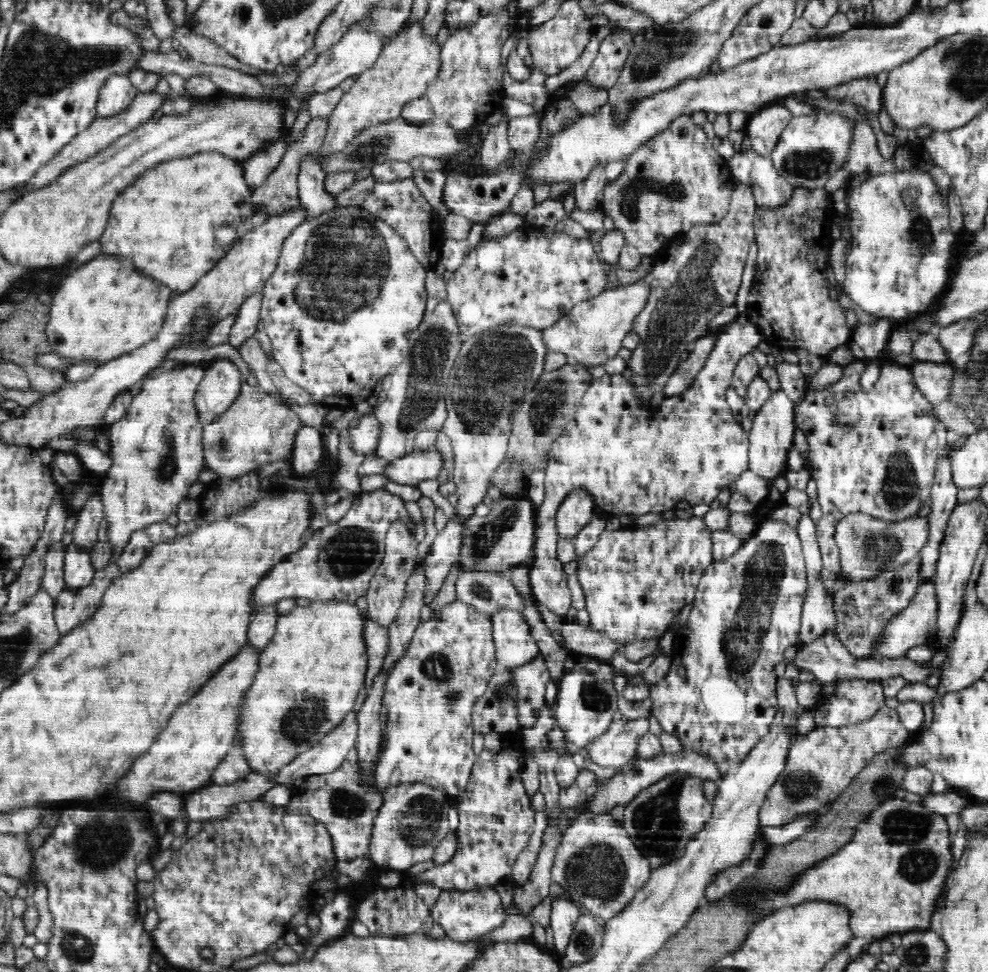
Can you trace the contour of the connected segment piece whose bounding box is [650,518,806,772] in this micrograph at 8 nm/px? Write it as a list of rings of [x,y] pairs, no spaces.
[[[766,518],[758,522],[753,534],[741,540],[738,550],[723,558],[722,561],[713,562],[700,579],[693,609],[689,614],[686,630],[673,641],[673,663],[667,677],[656,685],[650,687],[652,696],[653,715],[663,727],[663,731],[681,737],[683,748],[697,748],[711,756],[715,756],[723,770],[731,770],[735,765],[742,762],[744,757],[770,732],[772,722],[779,710],[776,694],[777,676],[775,666],[784,662],[784,652],[790,645],[795,645],[798,628],[800,628],[800,612],[802,610],[802,596],[806,590],[806,571],[803,548],[798,529],[790,527],[785,521],[771,520]]]

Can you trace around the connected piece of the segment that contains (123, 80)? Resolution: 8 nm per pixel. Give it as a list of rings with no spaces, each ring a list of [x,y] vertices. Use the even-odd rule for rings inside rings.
[[[109,76],[101,88],[97,102],[99,116],[114,116],[122,112],[139,94],[140,91],[132,84],[129,77]]]

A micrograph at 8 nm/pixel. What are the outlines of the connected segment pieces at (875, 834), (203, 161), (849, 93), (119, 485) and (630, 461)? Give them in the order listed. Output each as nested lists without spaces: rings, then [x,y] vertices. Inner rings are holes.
[[[888,800],[873,812],[871,819],[854,835],[852,843],[806,871],[787,893],[766,899],[763,906],[767,911],[773,911],[804,901],[834,900],[851,908],[851,927],[856,938],[882,940],[894,935],[928,931],[932,914],[938,910],[938,900],[946,894],[946,882],[952,868],[954,852],[946,814],[929,810],[926,803]]]
[[[203,152],[202,154],[195,154],[183,159],[172,159],[157,164],[154,168],[148,169],[148,171],[140,176],[132,186],[128,186],[117,198],[112,202],[112,207],[108,216],[108,223],[100,239],[96,242],[99,246],[102,256],[114,256],[115,258],[128,258],[136,272],[142,274],[146,278],[152,278],[154,282],[168,288],[172,294],[186,292],[196,281],[208,272],[220,259],[224,258],[228,252],[237,244],[240,240],[244,239],[254,226],[257,225],[251,214],[251,193],[246,187],[243,170],[240,164],[234,163],[234,161],[218,154]]]
[[[876,78],[853,80],[825,91],[829,97],[859,103],[872,114],[880,114],[884,106],[883,88],[878,85]]]
[[[182,362],[170,370],[143,380],[142,388],[139,394],[133,396],[126,416],[122,421],[114,423],[108,432],[108,454],[113,463],[108,476],[101,480],[101,495],[105,508],[104,517],[109,523],[107,536],[111,542],[117,544],[118,555],[134,530],[165,521],[170,514],[176,513],[180,504],[188,499],[190,488],[198,482],[200,472],[206,468],[200,446],[203,422],[195,405],[195,394],[206,374],[207,366],[204,362]]]
[[[735,320],[723,326],[710,358],[686,392],[680,396],[665,397],[653,416],[649,416],[647,410],[638,409],[638,401],[634,399],[630,389],[632,385],[626,377],[605,374],[592,381],[572,420],[552,445],[545,468],[545,495],[537,508],[537,542],[534,546],[535,559],[530,569],[531,585],[538,604],[547,606],[548,610],[563,617],[571,607],[568,575],[564,571],[564,562],[558,558],[559,532],[555,516],[564,496],[578,484],[591,490],[597,504],[595,514],[603,515],[606,519],[610,517],[606,514],[616,517],[621,513],[633,513],[635,516],[648,512],[671,514],[676,503],[682,500],[687,500],[692,507],[702,503],[711,505],[724,488],[729,488],[740,474],[749,469],[749,434],[730,411],[725,393],[731,384],[736,363],[752,346],[764,340],[765,334],[756,322],[739,324]]]

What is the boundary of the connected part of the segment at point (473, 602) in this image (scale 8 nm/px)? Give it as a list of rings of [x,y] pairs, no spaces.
[[[462,567],[455,581],[456,600],[466,603],[480,614],[512,606],[520,609],[520,597],[510,579],[497,570]]]

